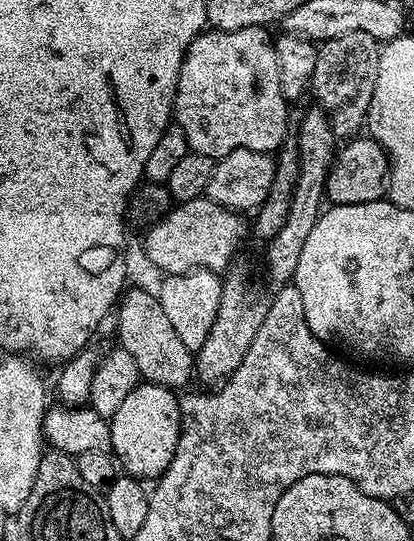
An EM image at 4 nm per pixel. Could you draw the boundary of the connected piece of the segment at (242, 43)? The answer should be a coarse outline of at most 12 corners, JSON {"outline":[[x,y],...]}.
{"outline":[[266,26],[205,29],[177,77],[196,155],[278,152],[289,101]]}

